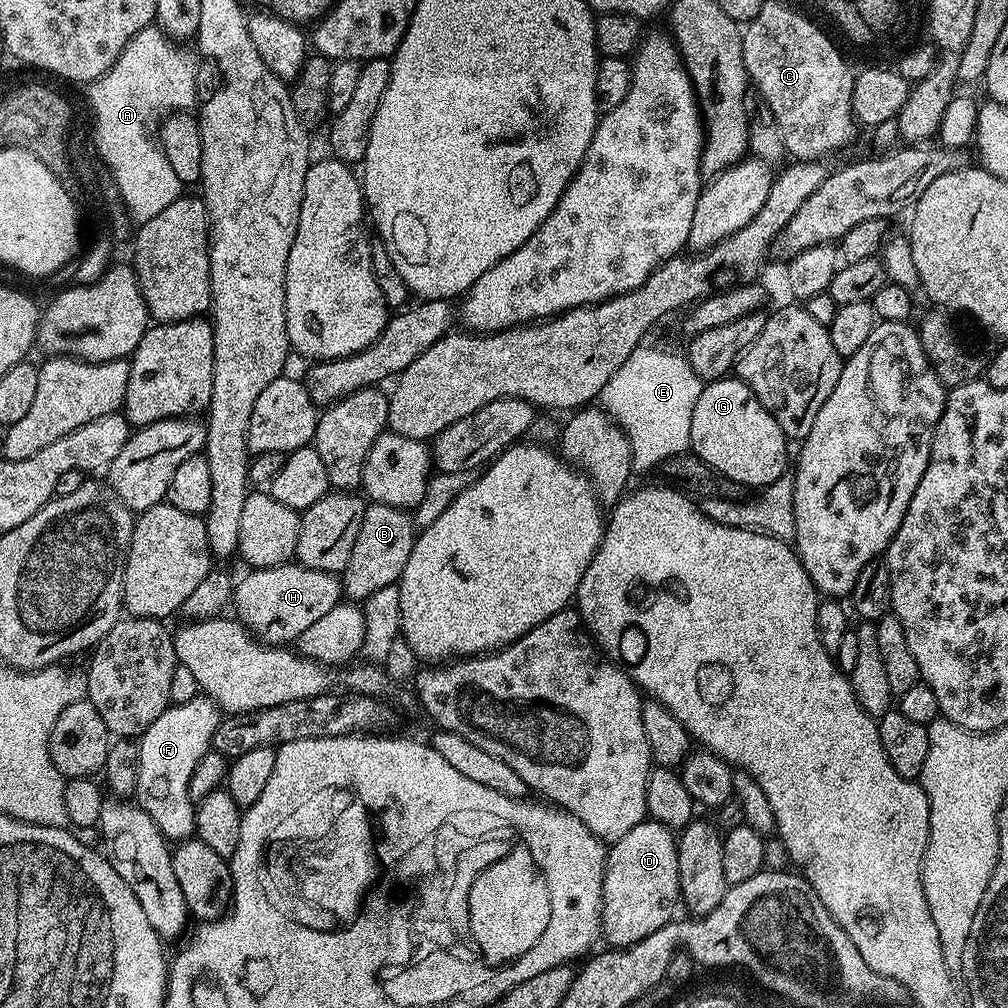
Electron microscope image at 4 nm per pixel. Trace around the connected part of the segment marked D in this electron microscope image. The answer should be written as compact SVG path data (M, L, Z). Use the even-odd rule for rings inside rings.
M645 818L607 849L600 927L603 939L608 939L613 949L629 948L634 942L642 942L646 934L662 930L662 926L674 919L675 912L672 911L676 904L678 908L680 900L676 841L673 829L657 820Z

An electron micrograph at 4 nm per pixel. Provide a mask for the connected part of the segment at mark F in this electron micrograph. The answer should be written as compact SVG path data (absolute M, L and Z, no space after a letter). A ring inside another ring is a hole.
M205 694L188 702L172 704L139 737L140 765L138 766L135 799L140 808L154 818L154 826L169 841L187 840L196 831L196 804L191 796L192 776L202 756L211 749L214 730L218 730L222 710Z

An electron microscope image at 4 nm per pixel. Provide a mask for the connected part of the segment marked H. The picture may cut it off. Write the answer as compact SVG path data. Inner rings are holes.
M299 562L252 568L234 588L235 615L240 623L264 643L277 646L299 641L302 630L314 626L322 614L332 610L341 600L342 580L337 573L314 570Z

